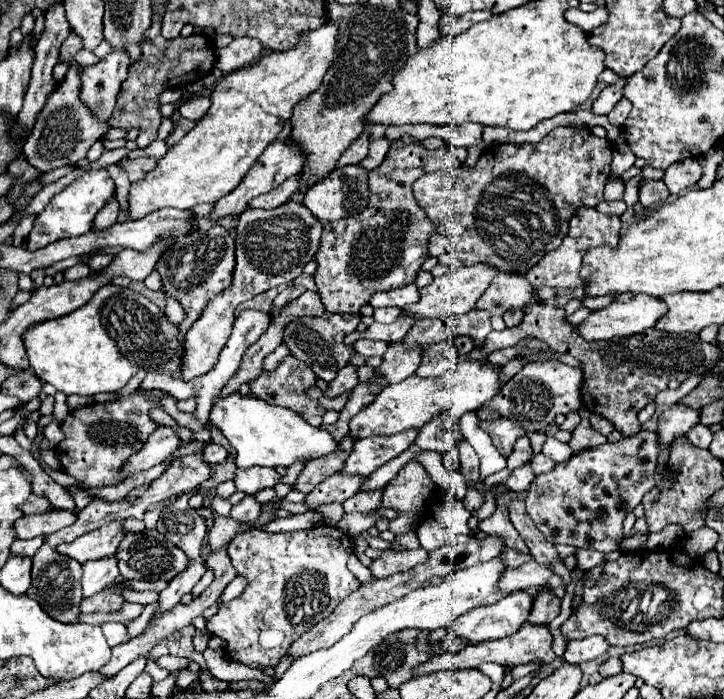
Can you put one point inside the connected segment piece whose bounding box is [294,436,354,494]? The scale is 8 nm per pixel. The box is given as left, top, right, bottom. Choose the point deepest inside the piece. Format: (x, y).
(319, 469)

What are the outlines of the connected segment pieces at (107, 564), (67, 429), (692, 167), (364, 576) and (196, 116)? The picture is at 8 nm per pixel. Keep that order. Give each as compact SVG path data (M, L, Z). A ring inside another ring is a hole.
M114 556L102 560L88 560L84 564L82 574L82 594L94 596L96 592L108 588L110 584L116 584L116 578L118 578L118 560Z
M150 390L146 394L128 394L116 402L90 404L70 412L68 418L60 424L64 440L56 446L62 470L88 488L102 488L124 482L128 478L122 472L126 460L136 454L140 446L146 444L148 436L158 428L148 410L162 408L162 398L166 396L166 392Z
M682 160L666 170L666 186L672 194L680 194L684 188L692 188L702 178L702 166L698 160Z
M352 554L350 560L348 560L348 568L352 570L352 574L354 574L362 584L370 584L370 582L374 582L374 576L370 574L370 568L362 566L354 554Z
M192 96L192 98L184 100L178 106L178 112L180 112L182 118L198 122L208 112L208 108L210 108L210 98L206 98L206 96Z

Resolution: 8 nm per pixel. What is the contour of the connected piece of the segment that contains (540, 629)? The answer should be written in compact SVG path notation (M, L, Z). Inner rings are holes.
M522 624L522 628L510 636L504 636L504 638L498 638L498 640L486 640L486 642L480 642L480 644L468 644L464 650L451 654L440 654L440 656L432 656L428 662L424 664L418 664L414 666L414 672L412 676L418 678L422 674L432 674L432 672L440 672L440 670L452 670L452 668L478 668L480 664L484 662L496 662L496 664L502 664L504 668L516 668L520 664L532 664L532 662L538 662L538 664L550 664L556 654L552 650L552 632L546 624Z

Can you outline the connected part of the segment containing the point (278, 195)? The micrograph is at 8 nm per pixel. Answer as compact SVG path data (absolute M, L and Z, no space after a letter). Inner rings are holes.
M302 174L292 176L288 182L280 184L276 190L266 192L264 196L254 198L248 206L250 206L250 208L276 208L276 206L284 204L288 198L292 198L292 196L300 190L300 184L302 184Z

